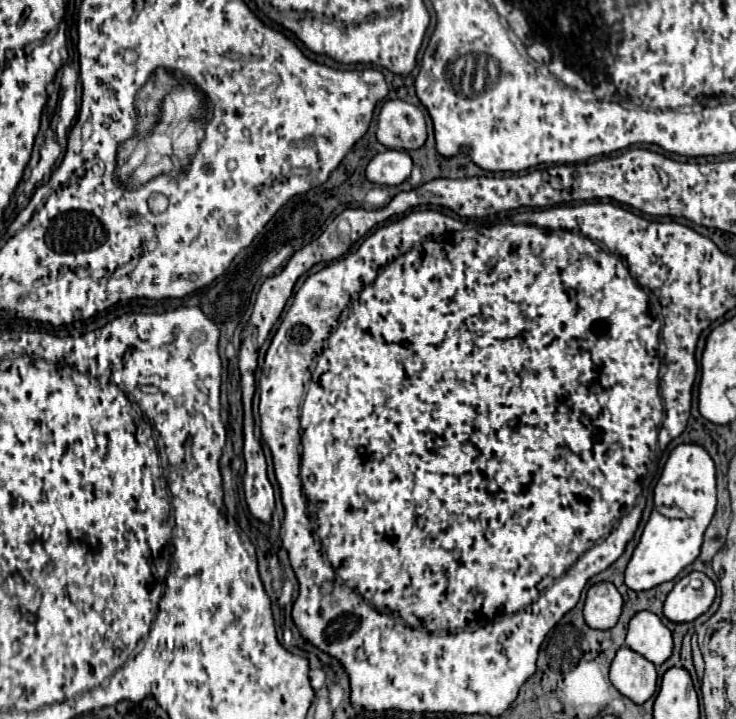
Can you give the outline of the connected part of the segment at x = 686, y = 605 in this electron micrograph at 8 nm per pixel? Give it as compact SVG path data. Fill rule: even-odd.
M698 571L682 577L664 601L664 617L672 623L690 623L708 611L716 597L714 583Z

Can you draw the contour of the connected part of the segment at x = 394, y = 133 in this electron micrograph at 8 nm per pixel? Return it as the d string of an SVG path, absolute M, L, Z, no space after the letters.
M402 99L386 101L378 115L376 137L390 149L420 149L426 141L426 121L422 111Z

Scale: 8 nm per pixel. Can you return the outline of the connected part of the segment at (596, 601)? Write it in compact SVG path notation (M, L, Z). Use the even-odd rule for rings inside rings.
M596 583L588 589L584 619L592 629L612 629L622 613L622 595L612 583Z

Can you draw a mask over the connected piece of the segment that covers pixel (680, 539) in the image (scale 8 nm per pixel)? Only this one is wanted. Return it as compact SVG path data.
M678 445L664 465L654 491L654 511L626 567L626 587L648 591L672 581L700 553L702 537L716 511L716 467L700 445Z

